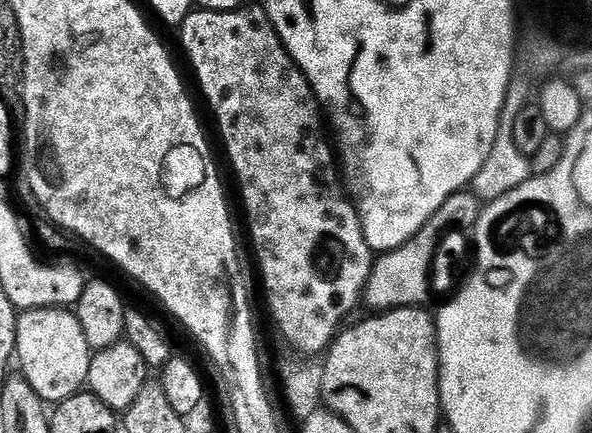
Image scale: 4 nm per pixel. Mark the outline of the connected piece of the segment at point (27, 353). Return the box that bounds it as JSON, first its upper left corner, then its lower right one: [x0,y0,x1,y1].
[16,307,92,405]

